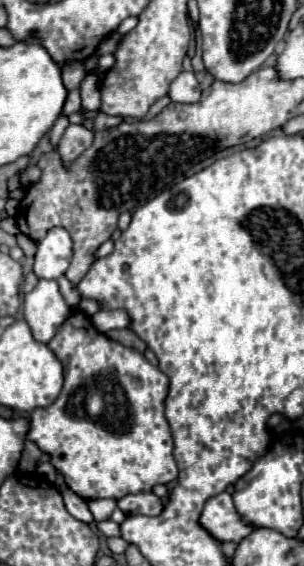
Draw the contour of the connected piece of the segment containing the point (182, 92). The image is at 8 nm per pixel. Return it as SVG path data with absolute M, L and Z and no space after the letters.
M182 71L170 85L168 91L170 99L176 103L198 103L200 101L200 87L194 77L194 71Z

